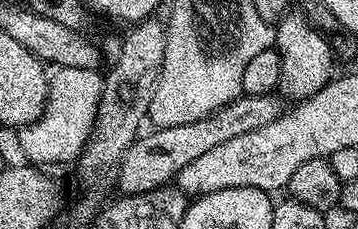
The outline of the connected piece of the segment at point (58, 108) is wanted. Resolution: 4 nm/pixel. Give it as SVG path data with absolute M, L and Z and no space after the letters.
M56 67L51 72L48 81L48 103L44 106L40 118L29 123L28 126L19 128L20 151L25 155L27 162L32 165L44 165L40 163L68 163L79 160L84 151L84 141L81 133L87 127L87 119L92 99L95 99L95 78L101 76L99 70L70 69L69 67Z

